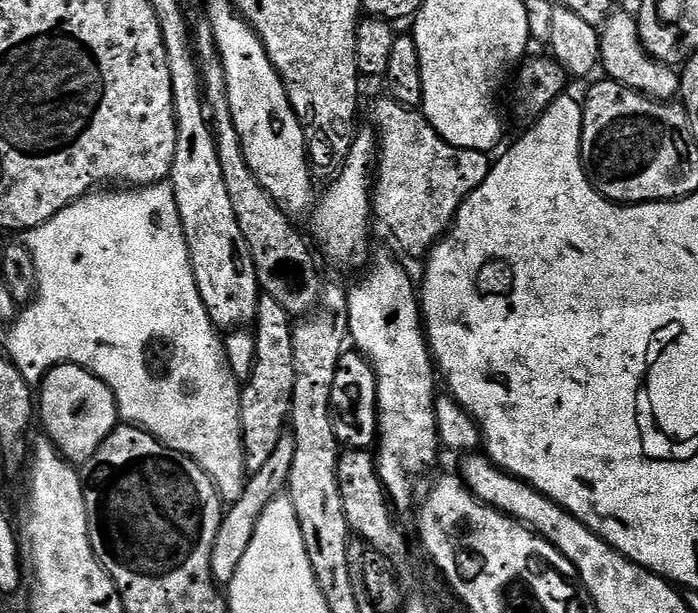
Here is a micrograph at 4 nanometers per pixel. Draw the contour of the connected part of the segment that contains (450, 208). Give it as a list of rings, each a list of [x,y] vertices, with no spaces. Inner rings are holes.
[[[383,98],[372,108],[371,127],[374,129],[378,137],[378,163],[374,169],[374,187],[372,189],[372,210],[377,221],[384,223],[384,228],[390,235],[396,239],[396,244],[408,256],[423,261],[428,253],[432,251],[432,245],[445,235],[451,229],[452,222],[455,219],[456,212],[460,209],[462,202],[471,192],[478,190],[478,186],[482,186],[482,182],[486,182],[488,177],[488,169],[490,167],[489,153],[479,152],[478,150],[466,150],[458,146],[450,146],[450,142],[446,142],[434,130],[434,126],[430,126],[428,119],[424,117],[423,111],[407,108],[391,98]]]

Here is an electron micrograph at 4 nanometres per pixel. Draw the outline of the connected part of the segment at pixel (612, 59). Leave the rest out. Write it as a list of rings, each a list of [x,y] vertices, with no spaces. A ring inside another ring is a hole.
[[[613,10],[598,29],[600,33],[600,64],[607,79],[618,82],[627,88],[633,88],[651,100],[672,102],[680,94],[680,73],[673,65],[657,60],[652,53],[640,45],[640,31],[636,17],[630,11]]]

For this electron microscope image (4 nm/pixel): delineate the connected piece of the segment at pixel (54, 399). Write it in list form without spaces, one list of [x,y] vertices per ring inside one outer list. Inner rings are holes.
[[[58,364],[39,385],[38,420],[44,423],[43,435],[52,441],[60,455],[73,466],[84,466],[118,426],[116,396],[93,372],[77,364]]]

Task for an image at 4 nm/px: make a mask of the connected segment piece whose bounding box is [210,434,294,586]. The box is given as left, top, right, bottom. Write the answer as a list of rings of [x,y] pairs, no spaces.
[[[285,434],[274,449],[274,455],[270,462],[262,466],[262,470],[251,473],[247,477],[244,493],[231,501],[232,509],[225,511],[220,517],[218,534],[214,538],[214,550],[210,550],[210,570],[217,584],[227,586],[238,572],[238,562],[242,562],[246,554],[246,546],[253,538],[254,530],[262,510],[271,500],[277,499],[287,489],[290,478],[290,465],[294,463],[294,438],[291,434]]]

